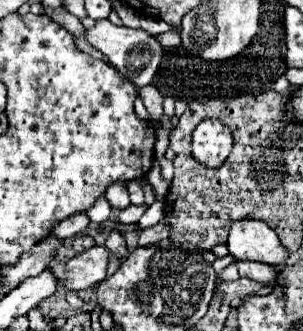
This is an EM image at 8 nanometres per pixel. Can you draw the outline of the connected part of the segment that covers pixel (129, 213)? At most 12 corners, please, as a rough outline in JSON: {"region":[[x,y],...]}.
{"region":[[129,205],[117,215],[117,223],[137,223],[147,207]]}

